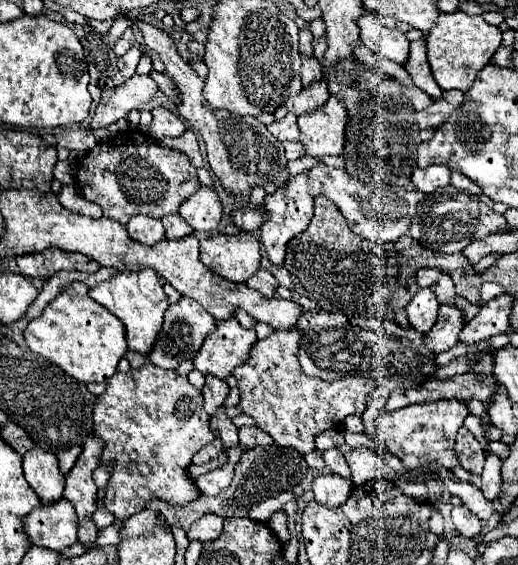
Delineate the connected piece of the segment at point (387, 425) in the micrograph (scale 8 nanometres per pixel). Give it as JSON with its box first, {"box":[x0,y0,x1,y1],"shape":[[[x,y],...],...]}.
{"box":[377,399,469,471],"shape":[[[443,399],[443,401],[431,401],[423,405],[409,405],[395,413],[387,413],[379,417],[377,427],[385,437],[387,449],[401,459],[407,471],[415,471],[431,461],[451,471],[453,467],[459,465],[457,453],[455,453],[455,437],[457,437],[457,431],[463,427],[463,421],[467,415],[469,415],[469,409],[463,401]]]}

